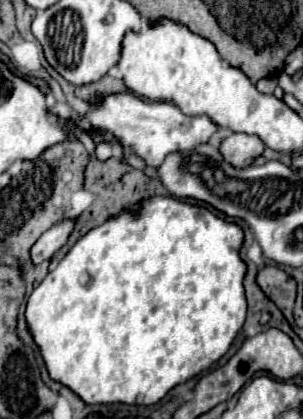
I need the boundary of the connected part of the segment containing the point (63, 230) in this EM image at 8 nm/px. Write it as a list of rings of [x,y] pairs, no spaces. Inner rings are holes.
[[[64,220],[54,224],[50,230],[46,230],[46,234],[42,234],[42,238],[38,238],[38,242],[30,248],[32,264],[38,266],[44,260],[50,260],[66,244],[72,228],[74,228],[74,220]]]

